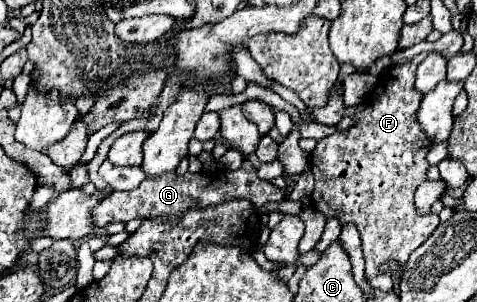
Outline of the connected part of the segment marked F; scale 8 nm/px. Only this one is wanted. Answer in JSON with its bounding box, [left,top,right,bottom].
[310,52,438,276]

